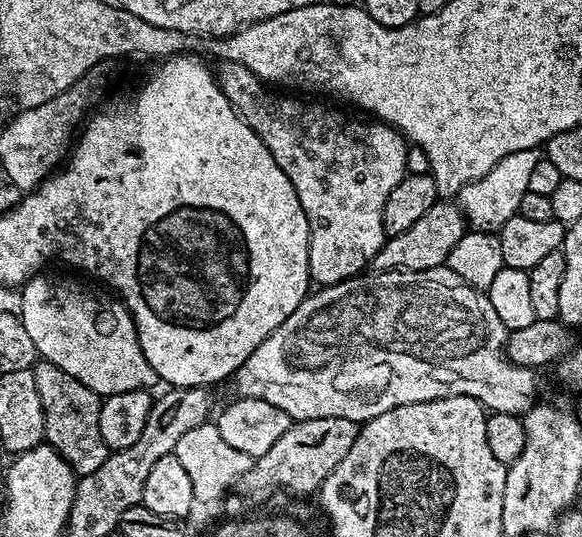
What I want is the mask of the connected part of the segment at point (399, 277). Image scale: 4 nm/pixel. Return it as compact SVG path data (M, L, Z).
M445 266L440 268L429 268L428 270L412 270L407 272L405 270L395 270L392 272L379 272L377 270L371 271L369 274L359 274L351 276L348 280L342 280L338 284L327 284L319 287L317 290L311 291L306 299L302 301L300 306L296 306L296 310L292 310L292 314L288 314L288 318L284 318L284 322L280 322L280 326L276 326L276 330L272 330L272 334L268 334L268 338L264 338L264 342L260 342L260 346L256 346L256 350L252 350L250 357L241 364L232 377L232 385L238 391L237 395L241 399L256 398L260 402L272 402L272 406L276 406L276 410L284 410L284 414L288 414L291 421L297 422L300 420L311 420L312 418L348 418L349 420L356 420L365 422L376 418L380 414L384 414L388 410L392 410L396 406L408 406L416 402L428 402L429 400L439 400L440 398L448 398L449 396L467 396L468 398L476 398L482 403L483 408L489 410L494 414L501 414L503 416L518 416L524 414L529 408L534 407L538 396L538 380L535 369L525 368L524 366L516 366L506 356L506 337L508 330L504 326L504 322L500 322L500 318L496 315L496 309L492 307L489 295L485 291L474 288L468 282L464 282L464 278L460 278L456 273Z

